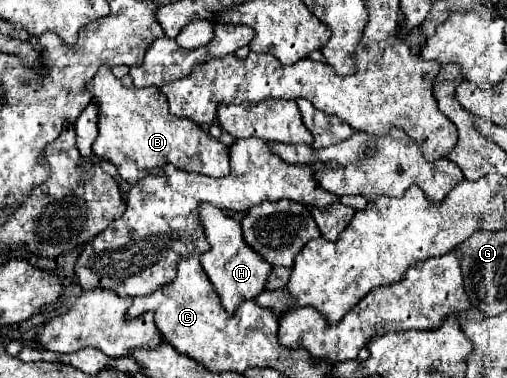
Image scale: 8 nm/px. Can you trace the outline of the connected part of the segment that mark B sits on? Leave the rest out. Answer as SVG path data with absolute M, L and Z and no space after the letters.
M101 67L87 87L99 103L99 137L93 143L93 153L115 165L119 177L129 185L135 185L145 175L161 173L167 163L209 177L225 177L231 171L229 147L209 137L199 125L171 117L167 99L157 87L123 87L109 67Z

